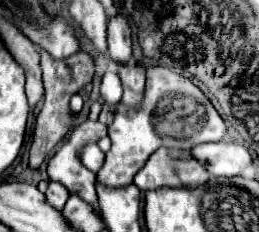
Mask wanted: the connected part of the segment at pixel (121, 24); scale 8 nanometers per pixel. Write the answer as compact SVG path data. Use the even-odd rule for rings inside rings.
M116 16L108 24L108 54L116 64L128 64L132 60L132 38L126 18Z

